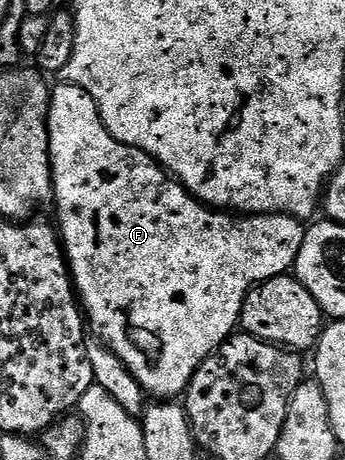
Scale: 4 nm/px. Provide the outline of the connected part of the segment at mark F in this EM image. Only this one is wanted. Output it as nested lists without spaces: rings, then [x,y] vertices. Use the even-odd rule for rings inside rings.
[[[64,81],[58,82],[58,87],[54,86],[50,93],[50,107],[48,117],[49,128],[49,168],[53,174],[53,197],[52,202],[57,203],[57,223],[59,228],[59,238],[61,246],[65,252],[65,262],[69,264],[69,273],[73,280],[76,298],[79,300],[80,306],[83,308],[84,318],[87,320],[88,330],[91,332],[92,338],[98,343],[102,343],[105,347],[111,348],[115,353],[115,357],[119,357],[119,361],[123,361],[123,365],[127,365],[129,372],[135,377],[135,381],[139,381],[142,389],[157,401],[173,401],[178,397],[184,396],[185,391],[189,388],[189,382],[195,377],[195,373],[199,369],[199,365],[212,353],[215,349],[219,349],[219,345],[223,345],[230,335],[238,330],[241,321],[241,310],[243,309],[243,301],[247,297],[247,293],[251,288],[257,286],[258,283],[265,283],[268,279],[274,279],[277,275],[284,275],[294,270],[297,258],[299,257],[299,249],[303,249],[303,237],[305,236],[307,227],[302,220],[297,219],[294,215],[246,215],[233,214],[225,209],[210,209],[205,204],[200,203],[191,192],[185,188],[182,183],[172,178],[168,171],[161,164],[155,162],[154,159],[146,151],[135,149],[131,145],[127,145],[123,141],[119,141],[112,135],[103,125],[103,117],[99,113],[99,109],[95,105],[95,101],[91,97],[91,93],[87,93],[83,89],[79,89],[75,85]]]

